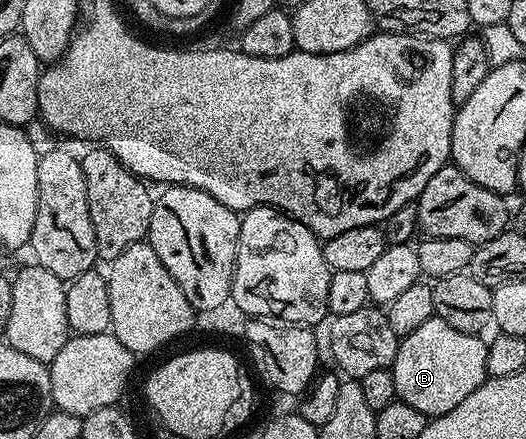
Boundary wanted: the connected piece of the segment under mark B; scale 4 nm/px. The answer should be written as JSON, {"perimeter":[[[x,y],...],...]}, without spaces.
{"perimeter":[[[436,318],[423,322],[419,330],[411,330],[398,343],[391,369],[396,399],[421,411],[425,418],[455,410],[487,378],[486,341],[481,339]]]}

